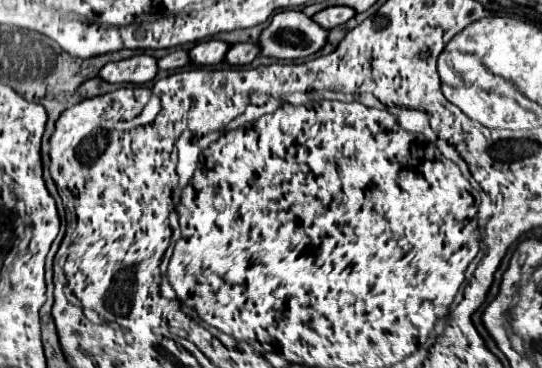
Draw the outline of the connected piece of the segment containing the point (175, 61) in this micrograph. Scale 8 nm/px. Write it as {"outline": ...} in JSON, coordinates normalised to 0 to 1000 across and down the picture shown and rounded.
{"outline":[[[341,130],[319,136],[315,147],[293,158],[293,185],[297,190],[323,190],[323,185],[338,185],[345,174],[352,174],[352,158],[349,158],[349,136],[341,136]]]}

